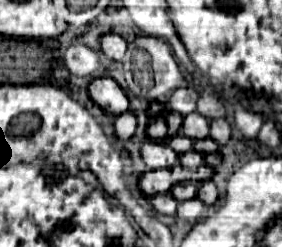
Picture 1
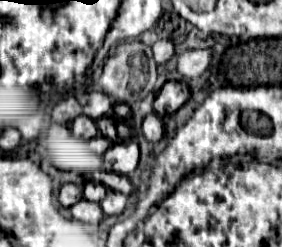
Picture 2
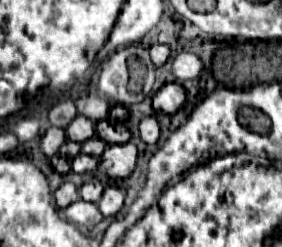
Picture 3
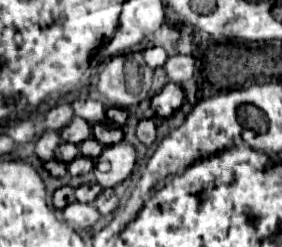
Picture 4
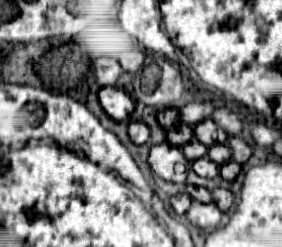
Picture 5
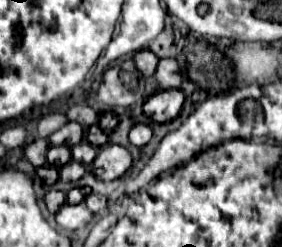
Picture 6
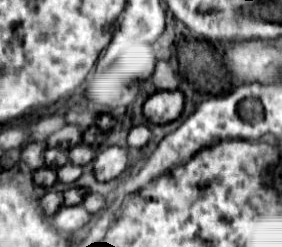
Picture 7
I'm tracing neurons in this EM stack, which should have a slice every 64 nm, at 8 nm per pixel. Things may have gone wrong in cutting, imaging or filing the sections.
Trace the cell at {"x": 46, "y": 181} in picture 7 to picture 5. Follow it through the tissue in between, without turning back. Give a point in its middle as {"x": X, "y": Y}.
{"x": 228, "y": 172}

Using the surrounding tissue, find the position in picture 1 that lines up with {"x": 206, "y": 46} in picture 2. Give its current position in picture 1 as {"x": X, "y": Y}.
{"x": 75, "y": 46}

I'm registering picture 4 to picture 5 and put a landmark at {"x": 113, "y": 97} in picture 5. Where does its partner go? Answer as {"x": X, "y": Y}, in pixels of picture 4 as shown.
{"x": 168, "y": 97}

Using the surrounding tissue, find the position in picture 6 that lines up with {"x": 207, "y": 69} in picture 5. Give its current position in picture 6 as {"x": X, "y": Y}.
{"x": 74, "y": 69}

